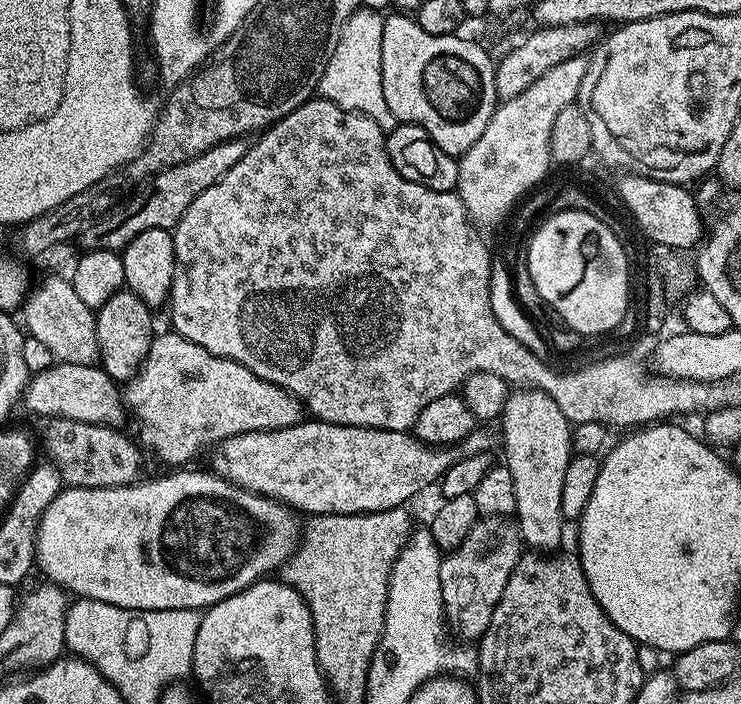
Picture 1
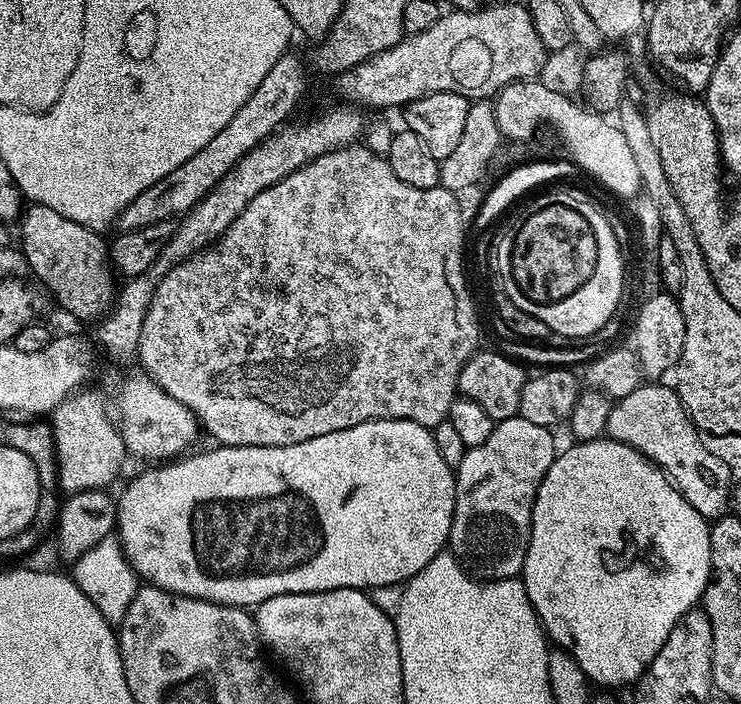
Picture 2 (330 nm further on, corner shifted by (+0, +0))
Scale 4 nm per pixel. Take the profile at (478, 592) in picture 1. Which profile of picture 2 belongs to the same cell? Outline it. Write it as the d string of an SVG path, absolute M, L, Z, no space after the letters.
M519 414L511 416L497 423L490 438L486 438L482 446L470 448L454 470L456 501L447 547L463 564L464 571L477 580L510 580L523 573L534 498L542 478L546 478L546 470L550 470L558 455L556 440L552 435L549 429L534 426L534 422L526 422L526 418Z

